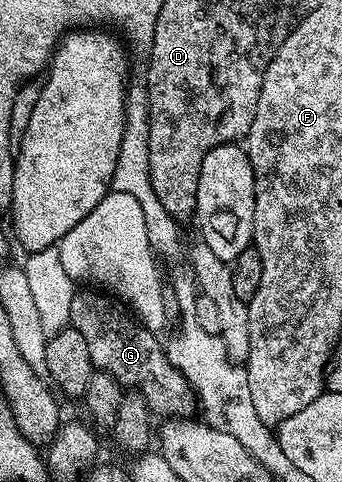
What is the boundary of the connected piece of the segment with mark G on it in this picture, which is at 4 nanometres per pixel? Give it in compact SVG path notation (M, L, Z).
M81 290L76 293L71 302L70 325L79 334L83 334L87 342L87 354L91 358L94 369L113 376L122 386L135 386L136 391L141 392L149 411L154 417L159 418L189 418L194 415L195 391L189 384L188 378L173 364L172 359L161 349L158 337L140 323L134 322L128 315L120 312L120 307L112 308L109 305L110 297L97 290Z

